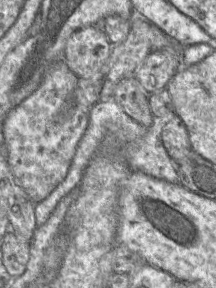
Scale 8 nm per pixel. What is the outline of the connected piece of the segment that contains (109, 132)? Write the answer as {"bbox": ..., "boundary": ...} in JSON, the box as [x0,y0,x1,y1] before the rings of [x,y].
{"bbox":[35,100,179,227],"boundary":[[[104,100],[95,104],[90,110],[88,127],[78,144],[66,178],[45,200],[35,206],[36,225],[38,227],[43,225],[58,204],[78,188],[85,169],[107,140],[110,140],[112,145],[119,147],[121,157],[133,171],[141,171],[153,178],[179,184],[176,164],[168,155],[161,140],[162,127],[166,122],[154,119],[152,126],[145,127],[128,116],[115,100]]]}

